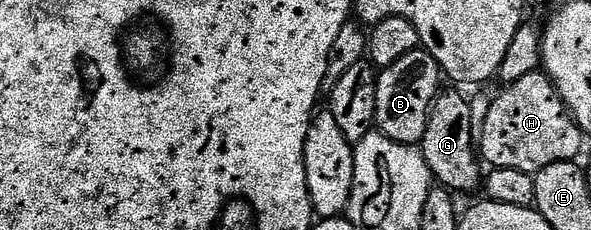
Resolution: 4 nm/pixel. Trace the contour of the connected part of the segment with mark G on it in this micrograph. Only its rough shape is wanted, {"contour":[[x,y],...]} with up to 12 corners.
{"contour":[[439,93],[418,146],[431,177],[455,194],[481,187],[472,110]]}

